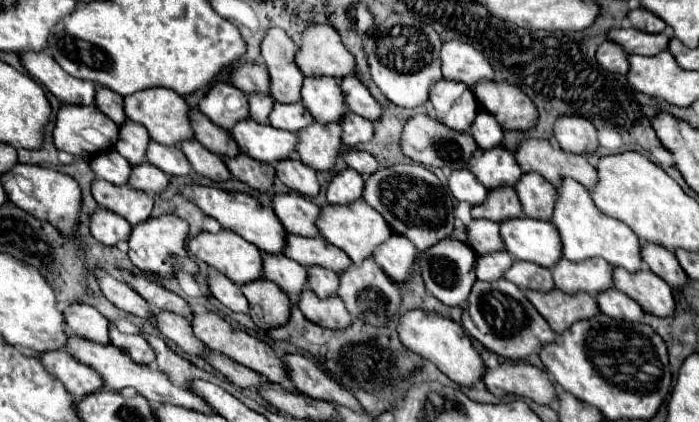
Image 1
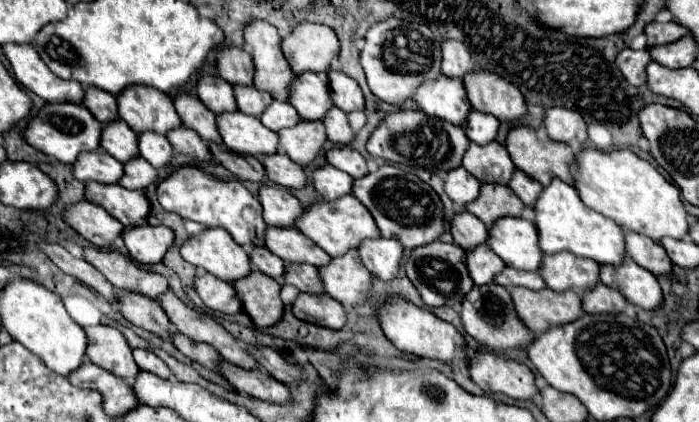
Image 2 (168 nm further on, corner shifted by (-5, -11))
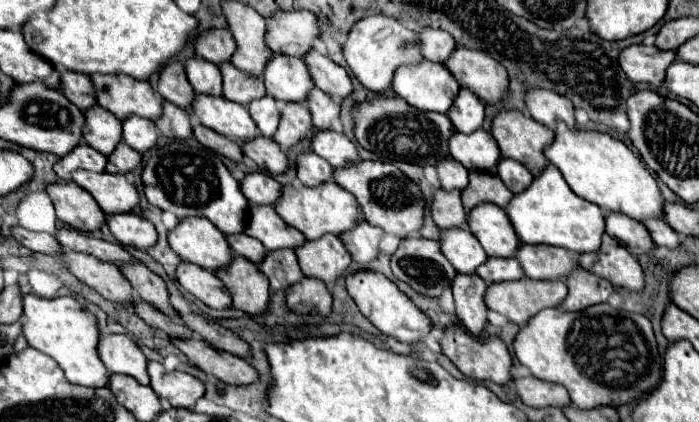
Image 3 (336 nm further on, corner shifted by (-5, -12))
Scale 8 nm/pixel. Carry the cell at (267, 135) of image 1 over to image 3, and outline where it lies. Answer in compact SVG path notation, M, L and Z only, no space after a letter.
M198 94L192 112L206 128L212 128L214 132L230 140L236 140L238 144L258 136L258 128L250 112L236 102L224 100L222 96L216 98L216 96Z

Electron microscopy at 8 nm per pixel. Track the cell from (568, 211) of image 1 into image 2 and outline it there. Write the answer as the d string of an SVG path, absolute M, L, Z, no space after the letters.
M558 177L552 179L548 187L542 189L540 199L536 199L534 207L534 225L538 229L538 245L544 253L556 251L572 251L578 257L594 259L596 263L616 265L626 257L624 251L624 231L612 219L592 211L582 203L576 189Z

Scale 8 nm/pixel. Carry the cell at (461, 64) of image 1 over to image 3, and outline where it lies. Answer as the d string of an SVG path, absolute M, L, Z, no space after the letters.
M424 28L418 34L420 34L422 54L430 62L444 64L444 60L448 60L448 56L452 56L452 52L456 50L456 40L452 40L452 36L444 30Z

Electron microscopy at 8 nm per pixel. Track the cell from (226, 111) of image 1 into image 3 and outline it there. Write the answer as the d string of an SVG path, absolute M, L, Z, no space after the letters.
M192 58L186 62L186 74L196 94L222 96L222 74L216 64L202 58Z

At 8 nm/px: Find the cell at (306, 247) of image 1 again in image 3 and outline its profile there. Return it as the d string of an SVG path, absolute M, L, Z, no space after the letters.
M256 206L250 208L250 218L246 226L246 234L260 240L268 252L290 248L300 248L306 238L296 228L290 228L272 206Z

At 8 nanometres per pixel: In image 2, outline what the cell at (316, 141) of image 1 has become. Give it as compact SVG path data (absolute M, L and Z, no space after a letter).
M300 121L294 127L278 131L280 151L284 151L292 161L300 165L308 165L316 159L318 151L322 151L326 143L322 121Z

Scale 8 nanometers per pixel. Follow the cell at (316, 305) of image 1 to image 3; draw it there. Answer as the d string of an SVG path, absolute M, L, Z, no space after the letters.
M304 278L294 284L286 296L288 308L296 314L320 314L326 318L332 312L332 294L320 280Z

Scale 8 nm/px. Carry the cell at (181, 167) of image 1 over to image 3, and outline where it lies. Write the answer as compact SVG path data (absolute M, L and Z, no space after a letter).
M128 116L122 122L122 130L124 130L124 142L130 148L134 148L136 152L144 154L144 152L156 148L158 130L152 120L146 120L140 116Z

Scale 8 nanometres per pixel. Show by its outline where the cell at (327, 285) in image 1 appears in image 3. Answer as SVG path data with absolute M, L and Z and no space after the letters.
M294 250L268 252L258 268L268 276L272 292L288 290L292 284L298 284L304 278Z

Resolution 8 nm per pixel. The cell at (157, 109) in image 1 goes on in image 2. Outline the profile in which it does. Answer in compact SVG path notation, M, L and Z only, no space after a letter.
M132 85L116 95L118 115L124 119L136 133L138 131L158 131L164 135L172 127L178 127L182 121L174 111L172 99L156 91L154 87Z

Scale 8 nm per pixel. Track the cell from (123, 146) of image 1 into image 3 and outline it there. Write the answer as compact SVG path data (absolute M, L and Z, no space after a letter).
M94 106L84 112L86 114L86 124L84 124L84 140L90 144L94 150L102 152L104 156L110 156L112 150L122 142L120 128L122 122L112 116L112 112Z

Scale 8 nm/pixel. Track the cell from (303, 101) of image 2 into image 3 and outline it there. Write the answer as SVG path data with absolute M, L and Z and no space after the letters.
M274 54L264 70L266 90L278 102L304 104L308 92L314 90L312 76L308 76L308 66L302 58L278 56Z

